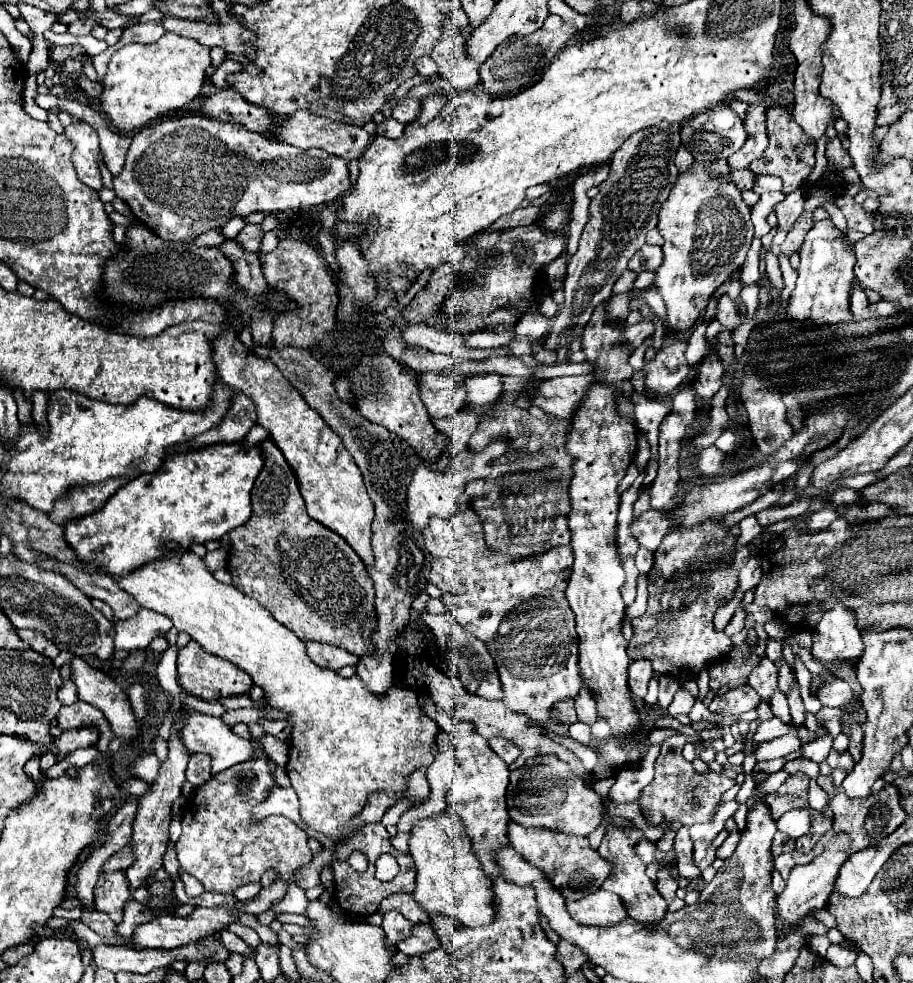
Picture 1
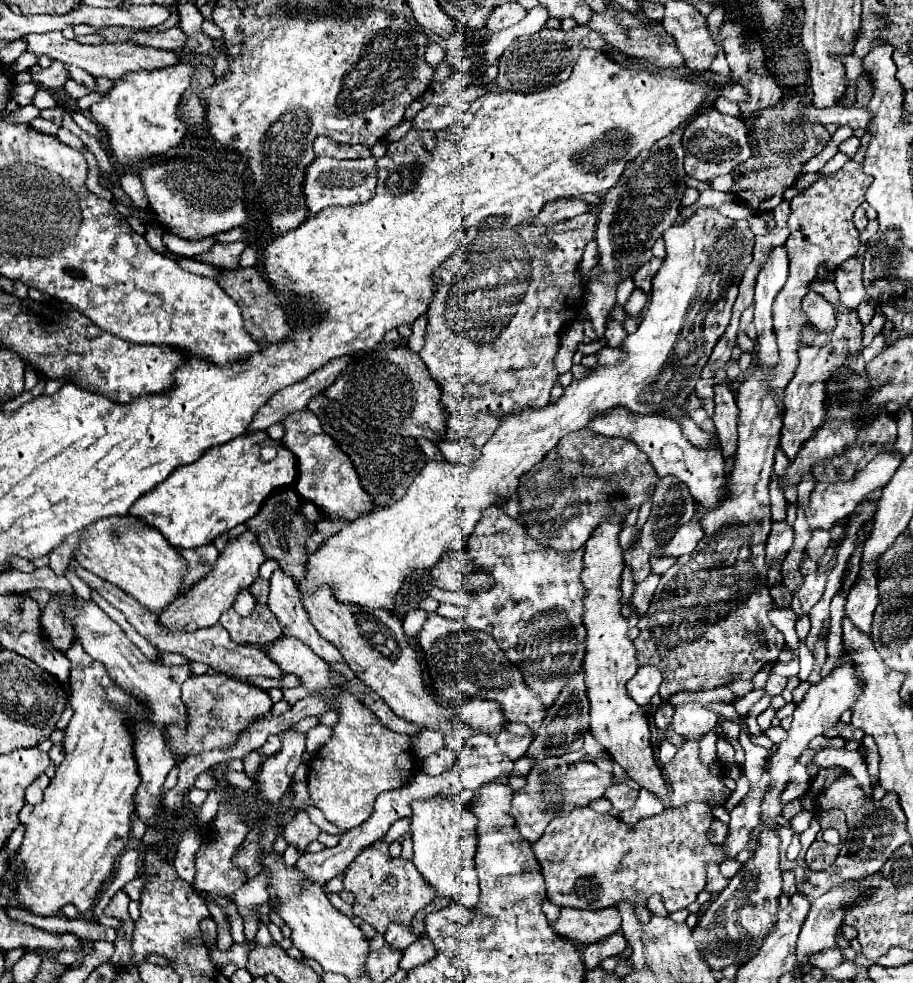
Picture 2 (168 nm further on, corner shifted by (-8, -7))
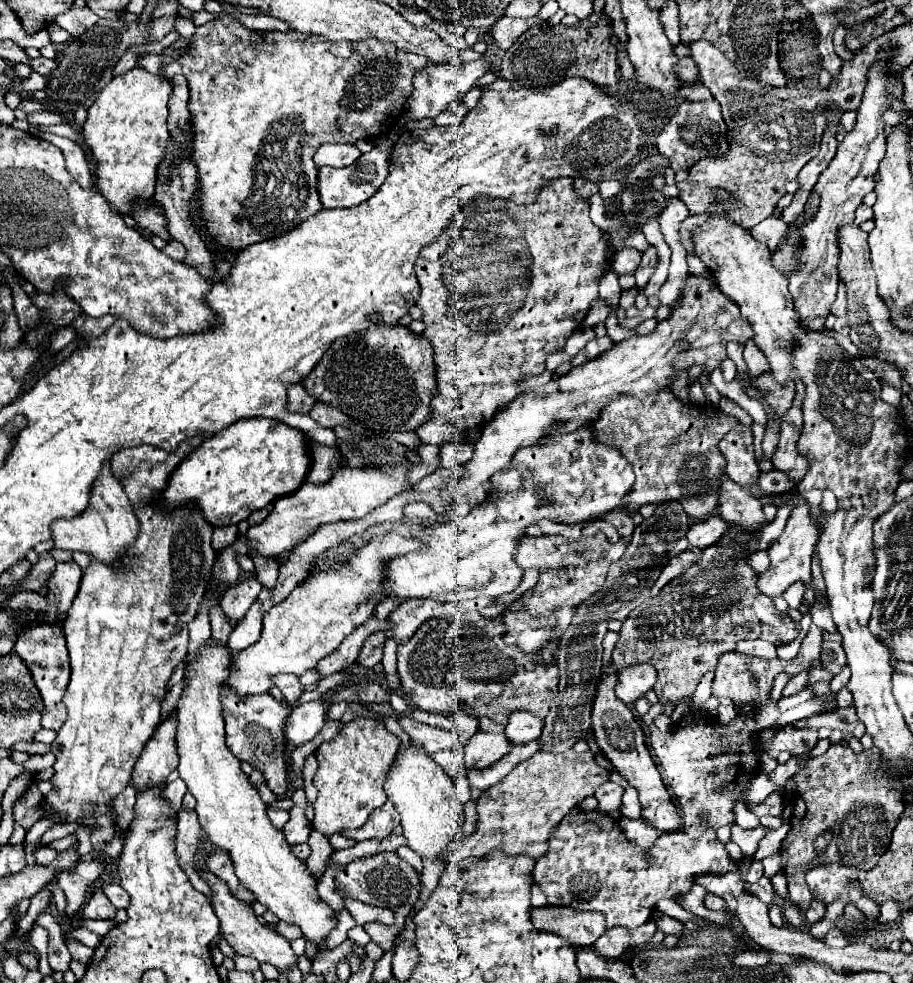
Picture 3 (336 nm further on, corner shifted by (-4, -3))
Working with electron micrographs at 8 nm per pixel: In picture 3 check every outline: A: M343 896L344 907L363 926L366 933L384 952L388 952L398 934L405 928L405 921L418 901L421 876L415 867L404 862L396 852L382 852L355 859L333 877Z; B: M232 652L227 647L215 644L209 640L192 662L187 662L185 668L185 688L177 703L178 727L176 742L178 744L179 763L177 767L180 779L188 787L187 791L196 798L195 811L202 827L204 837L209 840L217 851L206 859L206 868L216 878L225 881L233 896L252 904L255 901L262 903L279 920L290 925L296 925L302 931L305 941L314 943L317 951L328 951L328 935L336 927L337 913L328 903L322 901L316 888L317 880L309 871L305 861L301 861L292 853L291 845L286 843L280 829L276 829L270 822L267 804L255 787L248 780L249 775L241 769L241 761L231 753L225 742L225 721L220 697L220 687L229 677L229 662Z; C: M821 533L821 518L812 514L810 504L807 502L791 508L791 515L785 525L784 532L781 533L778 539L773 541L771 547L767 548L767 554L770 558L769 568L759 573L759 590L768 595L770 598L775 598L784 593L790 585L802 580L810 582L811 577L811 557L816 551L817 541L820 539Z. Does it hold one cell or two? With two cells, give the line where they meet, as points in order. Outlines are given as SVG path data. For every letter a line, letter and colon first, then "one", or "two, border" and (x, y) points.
A: two, border (343, 896), (387, 907), (393, 913), (392, 924), (368, 921), (362, 925)
B: two, border (217, 850), (220, 849), (227, 852), (231, 859), (235, 876), (251, 892), (255, 900)
C: one

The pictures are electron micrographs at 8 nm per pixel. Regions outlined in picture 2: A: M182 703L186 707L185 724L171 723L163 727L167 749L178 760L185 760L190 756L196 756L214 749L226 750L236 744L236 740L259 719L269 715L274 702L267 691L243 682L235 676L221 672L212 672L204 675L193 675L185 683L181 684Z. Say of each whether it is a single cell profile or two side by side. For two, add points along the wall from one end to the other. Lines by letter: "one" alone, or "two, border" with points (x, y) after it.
A: one

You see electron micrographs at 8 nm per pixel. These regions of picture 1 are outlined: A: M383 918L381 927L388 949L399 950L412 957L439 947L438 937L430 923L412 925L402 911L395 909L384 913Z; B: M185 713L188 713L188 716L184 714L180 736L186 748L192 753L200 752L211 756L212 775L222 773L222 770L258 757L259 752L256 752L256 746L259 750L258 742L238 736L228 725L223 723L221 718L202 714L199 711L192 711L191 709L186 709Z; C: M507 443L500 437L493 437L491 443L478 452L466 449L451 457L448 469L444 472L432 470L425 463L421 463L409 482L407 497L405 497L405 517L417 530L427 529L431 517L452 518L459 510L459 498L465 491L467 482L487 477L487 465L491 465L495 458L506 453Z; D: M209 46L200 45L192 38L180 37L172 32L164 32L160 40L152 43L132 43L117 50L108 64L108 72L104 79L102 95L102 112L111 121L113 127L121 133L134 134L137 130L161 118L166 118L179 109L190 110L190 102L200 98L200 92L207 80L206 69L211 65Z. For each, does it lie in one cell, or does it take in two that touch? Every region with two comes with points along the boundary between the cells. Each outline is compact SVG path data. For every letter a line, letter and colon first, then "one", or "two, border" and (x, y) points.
A: two, border (413, 925), (409, 934), (395, 946), (396, 949)
B: one
C: one
D: one

